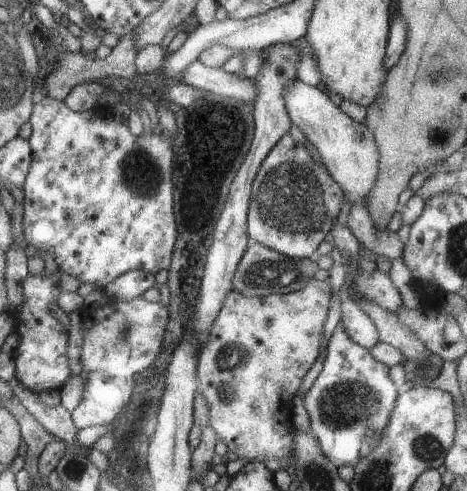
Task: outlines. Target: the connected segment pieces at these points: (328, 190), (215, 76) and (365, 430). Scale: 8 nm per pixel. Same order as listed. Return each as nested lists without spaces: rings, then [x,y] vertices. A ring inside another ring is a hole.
[[[286,133],[270,149],[268,156],[262,161],[258,174],[252,185],[250,206],[247,218],[247,233],[251,242],[262,243],[269,249],[293,259],[310,259],[324,240],[330,240],[329,232],[335,225],[345,194],[340,185],[332,178],[328,169],[308,153],[302,143]]]
[[[198,59],[191,62],[181,76],[183,82],[193,87],[220,93],[236,100],[255,101],[257,88],[253,78],[249,76],[236,77],[233,73],[224,72],[221,68],[213,69],[202,64]]]
[[[341,322],[327,344],[327,357],[320,376],[314,381],[312,388],[303,398],[305,408],[311,420],[311,433],[319,442],[322,454],[336,468],[352,465],[376,448],[385,435],[391,412],[400,394],[396,384],[390,379],[389,366],[377,361],[367,348],[356,344],[344,331]]]

